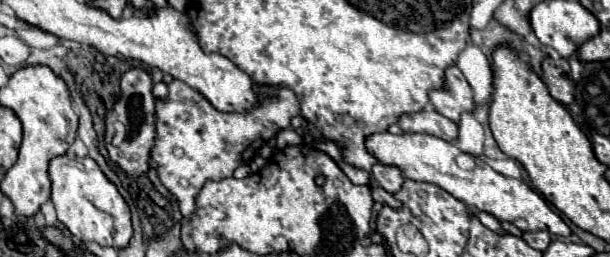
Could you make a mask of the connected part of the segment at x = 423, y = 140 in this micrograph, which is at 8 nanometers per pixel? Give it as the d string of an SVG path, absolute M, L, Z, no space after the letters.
M389 131L385 133L373 133L365 139L367 151L383 165L399 167L403 171L403 177L413 181L427 181L443 187L459 201L467 203L469 207L475 207L477 211L487 211L499 221L509 221L517 225L521 231L549 231L553 235L571 235L571 229L567 223L547 205L547 201L533 191L523 179L509 179L491 169L483 159L475 159L473 169L459 169L457 157L459 147L455 143L443 141L435 135L427 133L401 133L393 135Z

